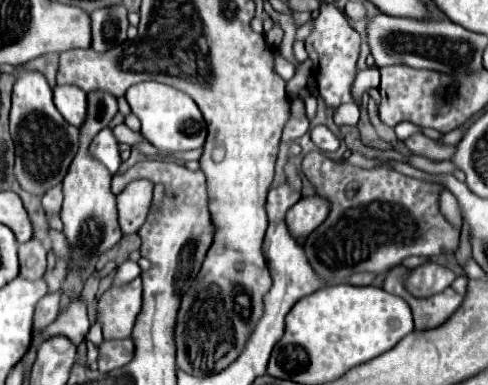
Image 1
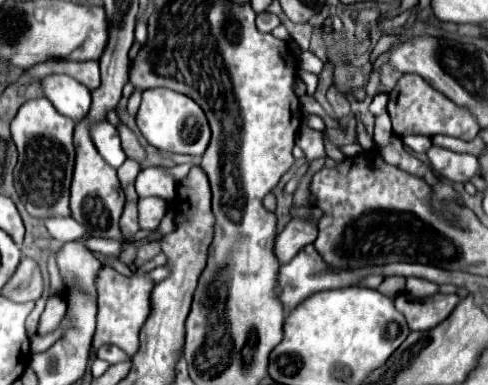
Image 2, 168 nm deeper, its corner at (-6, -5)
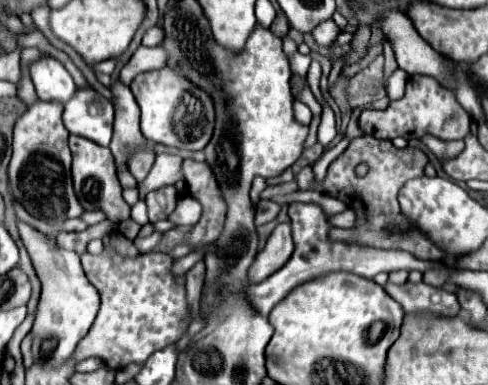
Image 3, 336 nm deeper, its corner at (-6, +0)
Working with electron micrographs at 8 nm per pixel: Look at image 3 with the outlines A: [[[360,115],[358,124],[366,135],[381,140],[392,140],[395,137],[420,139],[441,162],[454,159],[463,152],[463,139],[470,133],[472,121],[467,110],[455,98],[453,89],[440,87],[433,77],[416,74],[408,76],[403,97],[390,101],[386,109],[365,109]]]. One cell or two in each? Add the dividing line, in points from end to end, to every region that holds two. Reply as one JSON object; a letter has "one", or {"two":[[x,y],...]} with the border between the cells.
{"A":{"two":[[422,139],[426,134],[430,134],[441,139],[462,140]]}}

